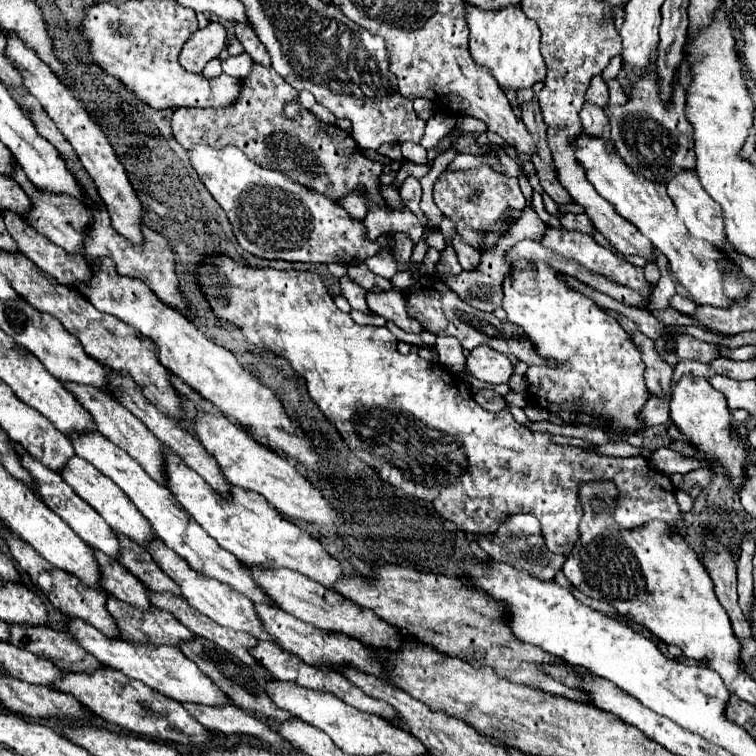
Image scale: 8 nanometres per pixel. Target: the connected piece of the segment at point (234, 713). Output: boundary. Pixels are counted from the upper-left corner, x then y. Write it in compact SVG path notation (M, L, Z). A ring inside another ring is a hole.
M184 703L184 709L198 719L200 723L204 723L206 729L218 729L222 733L246 733L246 735L256 735L262 741L266 741L272 749L292 749L292 745L288 745L288 741L280 739L280 735L276 735L276 731L272 731L264 721L258 721L256 717L248 715L246 711L226 703L224 707L202 707L202 705L194 705L194 703Z

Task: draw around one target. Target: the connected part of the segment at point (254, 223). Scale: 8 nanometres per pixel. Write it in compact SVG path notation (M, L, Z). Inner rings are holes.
M194 145L188 149L188 159L210 195L226 211L240 247L260 259L290 263L340 261L350 265L366 261L390 245L388 233L370 241L362 219L350 217L338 201L306 189L284 173L256 165L234 145L224 149Z

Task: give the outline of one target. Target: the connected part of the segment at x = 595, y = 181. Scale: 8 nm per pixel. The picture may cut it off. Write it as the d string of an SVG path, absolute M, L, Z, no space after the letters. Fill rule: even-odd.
M582 131L574 143L576 143L574 157L584 167L586 179L594 185L594 189L606 201L610 201L616 207L616 211L624 219L628 219L632 225L636 225L638 231L642 235L646 235L658 251L662 251L666 255L666 259L670 261L672 273L688 289L692 299L698 305L728 307L732 301L728 297L724 297L724 291L722 291L724 277L718 271L718 261L724 259L724 255L718 253L710 243L692 239L692 235L688 235L688 229L676 219L676 209L674 209L672 199L666 193L666 187L660 183L646 181L640 173L632 171L616 151L606 147L604 139L596 139Z

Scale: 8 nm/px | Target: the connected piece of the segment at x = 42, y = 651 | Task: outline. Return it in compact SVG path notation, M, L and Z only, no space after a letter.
M10 625L10 643L56 663L66 671L92 671L92 667L100 667L100 661L74 643L68 633L54 631L50 627Z

